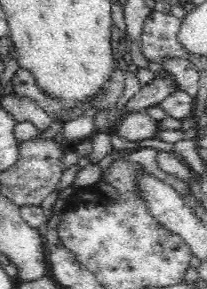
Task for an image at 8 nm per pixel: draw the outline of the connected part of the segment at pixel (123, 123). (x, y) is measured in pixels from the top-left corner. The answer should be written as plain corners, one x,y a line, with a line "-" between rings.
141,110
125,115
111,131
130,141
140,141
154,138
156,133
160,131
159,123
160,121
156,121
146,111

